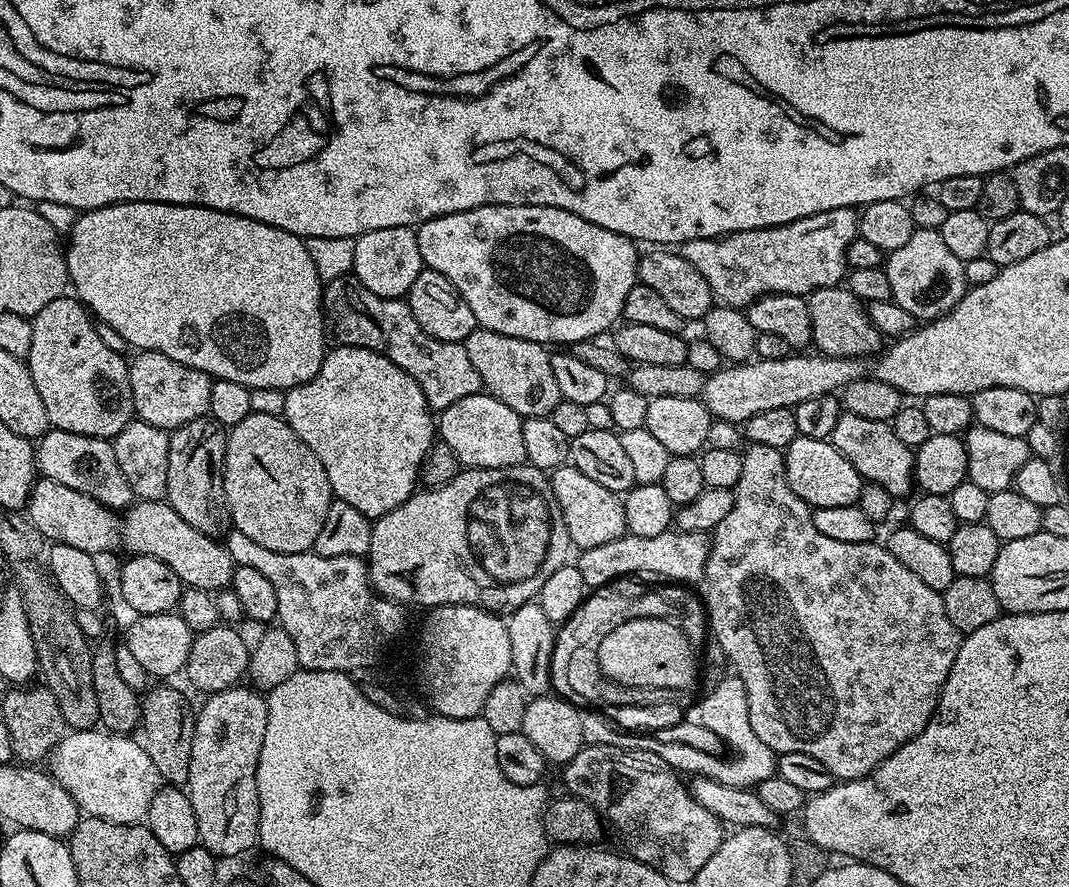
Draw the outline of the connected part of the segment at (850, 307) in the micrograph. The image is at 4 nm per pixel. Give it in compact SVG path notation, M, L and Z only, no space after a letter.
M847 287L819 288L809 292L806 299L812 327L812 344L817 353L826 356L872 358L881 351L882 337L879 330L874 322L870 322L865 305Z

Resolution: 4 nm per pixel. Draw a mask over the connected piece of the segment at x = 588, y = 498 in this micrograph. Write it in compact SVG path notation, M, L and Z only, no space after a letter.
M571 462L560 468L551 469L550 479L554 498L562 510L562 518L566 522L568 539L577 549L583 550L594 546L606 546L606 542L614 542L626 532L626 514L623 499L611 492L599 482L582 474Z

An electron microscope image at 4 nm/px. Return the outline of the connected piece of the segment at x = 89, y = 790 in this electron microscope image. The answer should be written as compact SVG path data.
M72 730L60 741L50 757L50 773L77 804L85 817L93 816L115 824L138 824L147 817L150 802L154 802L154 794L162 786L162 781L154 762L150 762L150 754L146 754L143 743L128 734L117 734L104 730Z

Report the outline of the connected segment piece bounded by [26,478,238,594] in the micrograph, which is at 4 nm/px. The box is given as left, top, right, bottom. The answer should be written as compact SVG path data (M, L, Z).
M40 478L28 495L26 515L41 537L52 544L78 546L78 550L93 554L125 548L125 553L133 556L158 558L158 562L166 562L166 566L178 574L181 585L213 594L231 585L232 575L238 567L217 537L194 530L194 526L190 526L190 522L186 522L186 518L179 516L164 500L136 500L121 514L99 504L84 492L62 486L62 482Z

